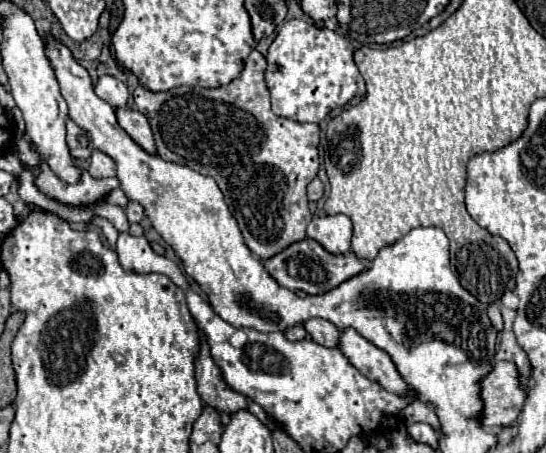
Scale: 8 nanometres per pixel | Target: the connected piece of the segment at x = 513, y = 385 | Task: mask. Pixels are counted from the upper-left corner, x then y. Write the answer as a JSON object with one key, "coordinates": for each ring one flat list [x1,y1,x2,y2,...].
{"coordinates":[[496,362,492,374,484,378,482,386,484,426,492,430,510,426,518,418,526,400,520,370,512,362]]}

